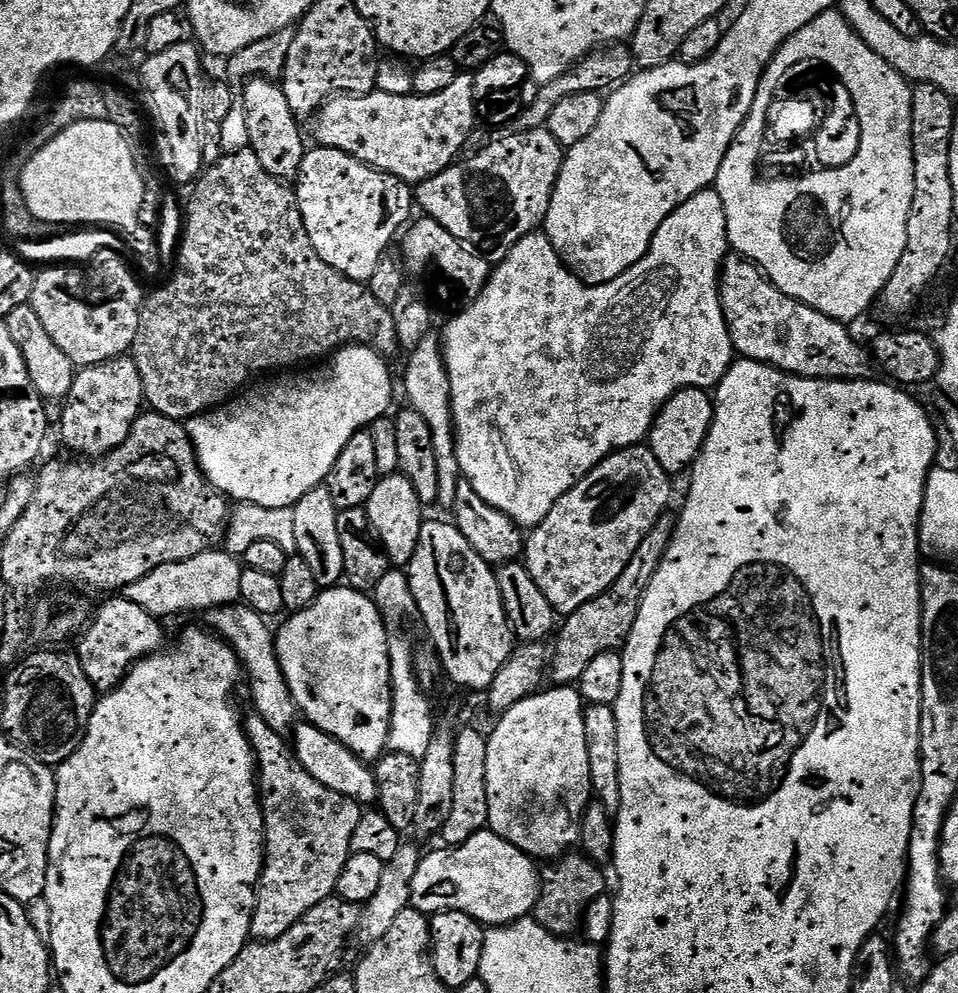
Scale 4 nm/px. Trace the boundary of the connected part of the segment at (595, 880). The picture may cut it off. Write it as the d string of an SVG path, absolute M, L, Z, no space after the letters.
M565 854L543 869L540 899L536 904L534 919L555 936L568 938L581 927L584 912L597 898L605 895L604 871L601 865L583 854Z

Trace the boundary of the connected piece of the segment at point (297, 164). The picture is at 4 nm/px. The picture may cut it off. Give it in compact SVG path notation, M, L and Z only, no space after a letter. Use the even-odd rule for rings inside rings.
M252 78L243 88L242 107L246 114L246 130L250 130L248 148L258 154L258 162L262 162L262 166L270 174L274 174L274 178L285 182L295 181L304 161L306 145L304 136L300 133L301 121L294 110L290 110L290 102L286 102L283 87L275 79Z

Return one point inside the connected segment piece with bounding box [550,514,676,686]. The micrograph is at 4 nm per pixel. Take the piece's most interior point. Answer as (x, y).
(602, 625)

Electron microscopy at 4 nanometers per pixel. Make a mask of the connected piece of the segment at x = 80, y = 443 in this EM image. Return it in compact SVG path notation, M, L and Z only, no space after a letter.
M127 355L118 356L115 360L107 360L89 368L81 368L72 383L72 394L63 405L64 413L60 416L60 436L70 451L76 452L80 458L99 458L107 456L126 438L132 429L132 423L142 414L145 407L142 374L138 374L138 366Z

